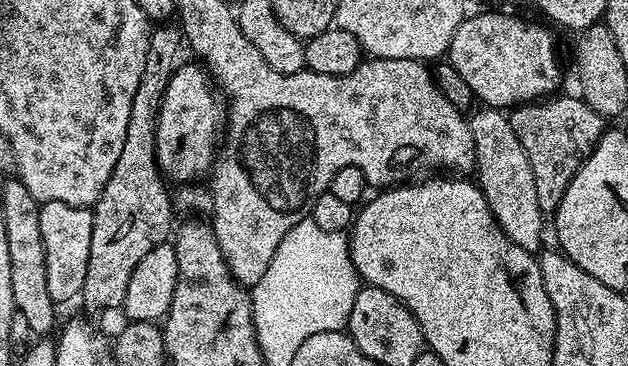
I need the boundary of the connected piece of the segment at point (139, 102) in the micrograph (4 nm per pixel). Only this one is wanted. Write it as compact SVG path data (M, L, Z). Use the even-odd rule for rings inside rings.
M173 23L158 24L149 34L143 79L139 79L139 91L135 91L135 103L131 103L131 119L127 123L127 139L123 139L123 152L119 154L119 163L115 163L115 171L111 171L111 179L107 179L107 187L103 187L103 195L96 205L92 206L91 255L87 259L87 279L83 279L80 295L80 300L85 301L89 309L120 310L124 306L127 287L135 267L139 266L143 257L152 248L170 240L171 230L175 225L175 220L173 221L175 208L171 193L168 188L165 190L166 182L163 180L161 170L157 168L155 151L157 112L167 91L167 83L179 64L177 56L180 55L181 49L183 53L183 34L176 24L169 24Z

